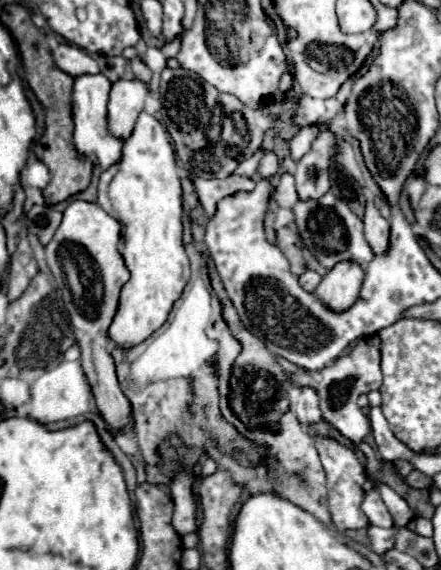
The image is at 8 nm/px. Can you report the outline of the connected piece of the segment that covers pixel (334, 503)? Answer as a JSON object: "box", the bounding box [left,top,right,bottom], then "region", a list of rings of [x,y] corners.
{"box":[315,437,369,531],"region":[[[323,437],[315,439],[315,447],[319,451],[319,459],[321,459],[321,465],[323,465],[325,475],[327,475],[329,513],[333,517],[335,527],[339,531],[347,531],[347,529],[361,529],[361,527],[369,525],[365,513],[361,511],[361,501],[365,495],[361,485],[367,481],[367,473],[365,473],[363,465],[357,461],[355,453],[351,449],[347,449],[345,445],[337,443],[335,439],[323,439]]]}

